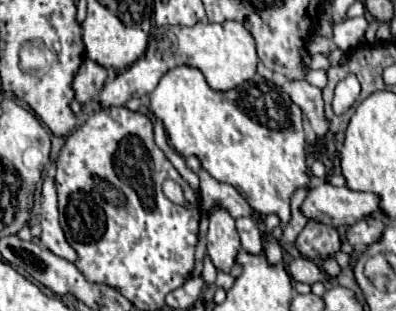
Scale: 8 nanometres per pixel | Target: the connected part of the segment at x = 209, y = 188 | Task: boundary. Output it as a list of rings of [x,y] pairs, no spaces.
[[[203,167],[197,171],[199,179],[201,179],[201,203],[203,203],[203,211],[211,211],[215,207],[223,207],[225,211],[231,213],[233,219],[239,217],[249,217],[251,215],[251,207],[247,205],[247,201],[237,193],[235,187],[227,185],[227,183],[219,183],[217,179],[213,179],[207,171],[203,171]]]

